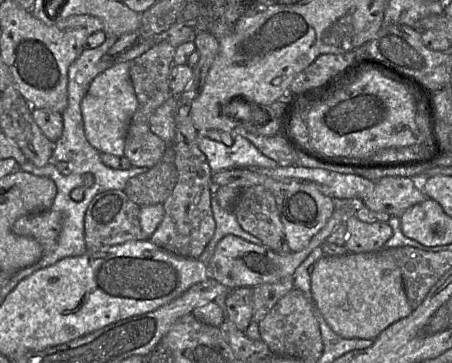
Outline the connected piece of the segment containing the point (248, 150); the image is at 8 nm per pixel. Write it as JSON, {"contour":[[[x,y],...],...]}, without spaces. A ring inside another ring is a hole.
{"contour":[[[198,136],[197,144],[205,154],[213,173],[249,166],[270,169],[278,167],[274,160],[263,155],[250,141],[242,136],[235,136],[231,146],[203,136]]]}

